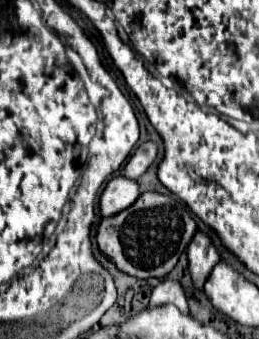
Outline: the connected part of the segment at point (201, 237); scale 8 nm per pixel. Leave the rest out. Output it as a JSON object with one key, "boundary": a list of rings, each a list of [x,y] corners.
{"boundary":[[[197,231],[195,237],[191,239],[191,243],[187,247],[187,257],[189,257],[189,271],[191,271],[191,277],[197,287],[203,287],[207,273],[221,259],[211,237],[203,231]]]}

